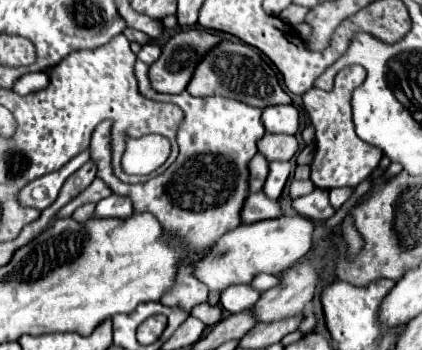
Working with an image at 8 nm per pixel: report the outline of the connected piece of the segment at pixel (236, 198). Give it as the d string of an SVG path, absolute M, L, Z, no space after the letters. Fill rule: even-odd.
M136 62L134 74L142 96L158 102L172 102L182 108L184 120L178 130L180 154L176 162L160 176L150 178L144 184L124 184L116 178L110 166L110 132L102 122L92 136L90 154L98 166L98 176L120 196L128 196L134 202L134 212L152 212L164 230L180 234L194 250L208 252L210 246L228 230L234 230L242 220L240 212L248 196L248 162L256 154L256 142L264 136L264 124L260 122L260 108L242 104L238 100L222 96L194 98L188 92L160 94L150 86L148 66Z

